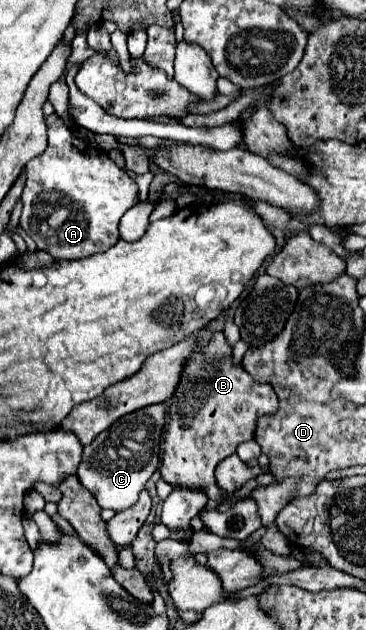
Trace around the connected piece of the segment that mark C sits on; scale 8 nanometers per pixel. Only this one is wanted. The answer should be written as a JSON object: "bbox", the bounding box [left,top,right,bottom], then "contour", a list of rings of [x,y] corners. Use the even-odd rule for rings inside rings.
{"bbox":[76,403,166,511],"contour":[[[160,403],[150,405],[118,419],[118,423],[110,425],[102,435],[94,439],[94,443],[84,447],[82,463],[78,467],[76,477],[96,497],[102,509],[122,511],[136,503],[146,481],[158,467],[164,421],[166,421],[164,405]],[[108,447],[116,447],[116,457],[108,457]]]}

